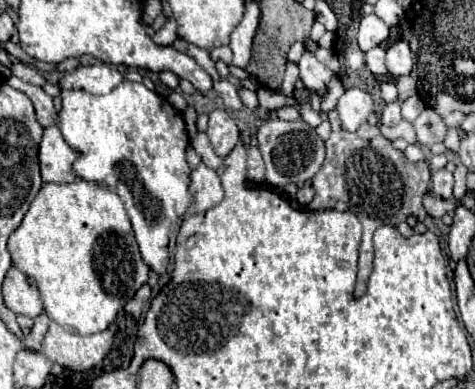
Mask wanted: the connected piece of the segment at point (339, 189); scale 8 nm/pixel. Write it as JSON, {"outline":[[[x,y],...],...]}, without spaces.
{"outline":[[[336,109],[328,111],[328,121],[332,125],[332,135],[326,141],[326,161],[322,165],[322,169],[316,173],[316,197],[312,199],[312,203],[308,205],[308,209],[312,211],[322,211],[322,209],[332,209],[338,201],[344,201],[352,213],[356,213],[356,217],[360,219],[362,227],[364,227],[364,235],[362,235],[362,245],[360,245],[360,261],[358,261],[358,283],[356,283],[356,291],[354,295],[364,295],[366,291],[366,281],[372,269],[372,233],[380,227],[380,225],[398,225],[402,221],[406,221],[406,217],[410,213],[416,213],[420,219],[424,215],[424,207],[422,207],[422,197],[428,193],[428,185],[430,185],[430,167],[426,161],[418,161],[418,163],[410,163],[402,151],[394,149],[392,141],[386,139],[380,133],[378,125],[370,125],[364,123],[356,133],[348,133],[346,129],[340,129],[340,119],[336,117]]]}

